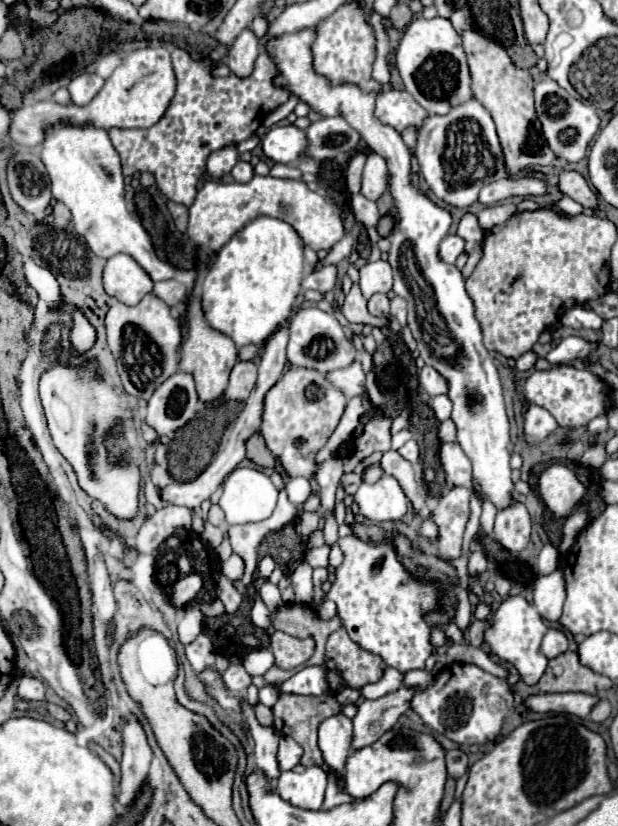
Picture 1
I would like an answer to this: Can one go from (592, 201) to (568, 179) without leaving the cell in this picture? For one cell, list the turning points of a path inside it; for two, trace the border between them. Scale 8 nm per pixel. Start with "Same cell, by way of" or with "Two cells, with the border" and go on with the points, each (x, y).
Same cell, by way of (575, 196)

